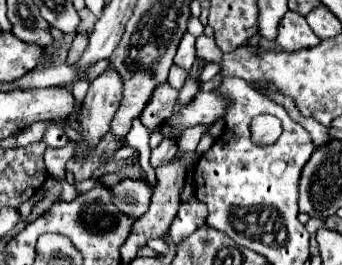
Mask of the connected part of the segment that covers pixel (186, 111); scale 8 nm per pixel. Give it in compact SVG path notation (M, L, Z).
M198 91L196 97L192 99L192 103L186 103L184 107L178 109L178 113L170 115L166 121L164 121L164 127L158 127L158 131L162 135L168 135L168 133L182 133L184 129L188 127L194 127L194 125L212 125L218 117L224 115L224 103L226 99L222 99L220 95L212 95L212 93L202 93Z

